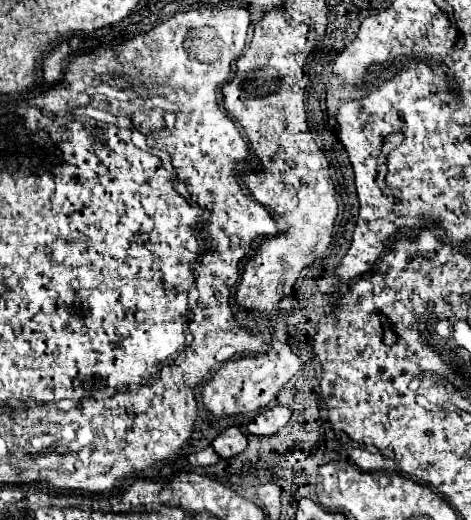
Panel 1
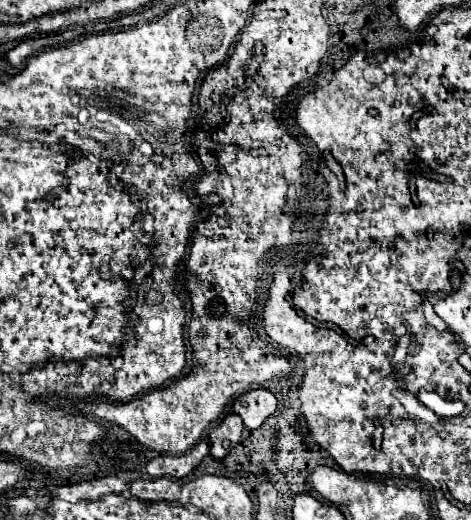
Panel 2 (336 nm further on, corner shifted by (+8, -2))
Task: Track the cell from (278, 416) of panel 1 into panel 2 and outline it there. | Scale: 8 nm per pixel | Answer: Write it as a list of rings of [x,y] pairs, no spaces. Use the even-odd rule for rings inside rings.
[[[258,388],[258,390],[250,390],[246,394],[242,394],[236,402],[234,402],[234,414],[242,416],[244,426],[250,430],[256,430],[264,424],[264,420],[268,416],[272,416],[276,412],[276,398],[272,392]]]

